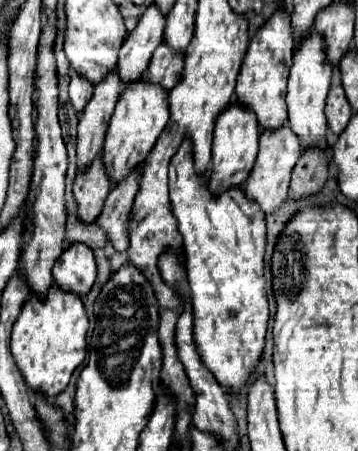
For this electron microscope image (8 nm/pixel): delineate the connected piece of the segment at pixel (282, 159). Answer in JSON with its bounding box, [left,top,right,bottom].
[244,125,302,213]

